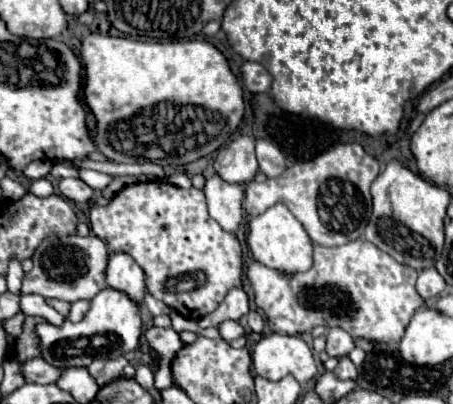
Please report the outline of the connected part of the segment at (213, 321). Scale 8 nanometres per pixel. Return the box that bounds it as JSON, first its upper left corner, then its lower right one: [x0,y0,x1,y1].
[197,288,249,328]

